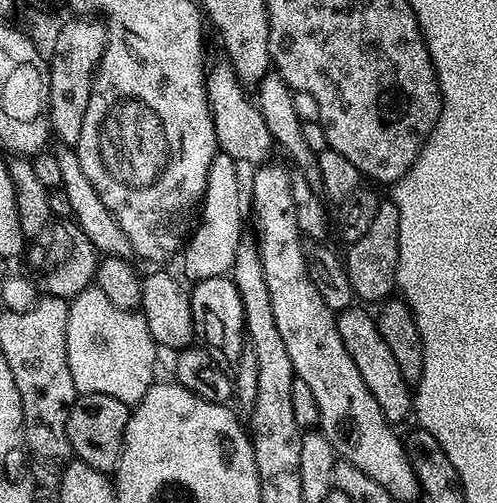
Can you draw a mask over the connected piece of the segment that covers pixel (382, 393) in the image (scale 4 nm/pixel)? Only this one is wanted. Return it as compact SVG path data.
M349 307L343 309L337 314L338 330L340 331L340 339L344 343L344 351L348 351L348 355L352 355L352 363L356 363L356 371L360 371L360 379L364 379L364 383L368 383L368 391L372 391L372 399L376 399L376 403L380 403L380 411L384 411L387 421L391 423L399 423L412 413L412 385L404 379L404 375L400 375L400 366L396 364L396 358L393 357L392 351L388 347L388 343L384 343L384 335L380 335L378 330L378 322L373 312L369 313L369 308Z

